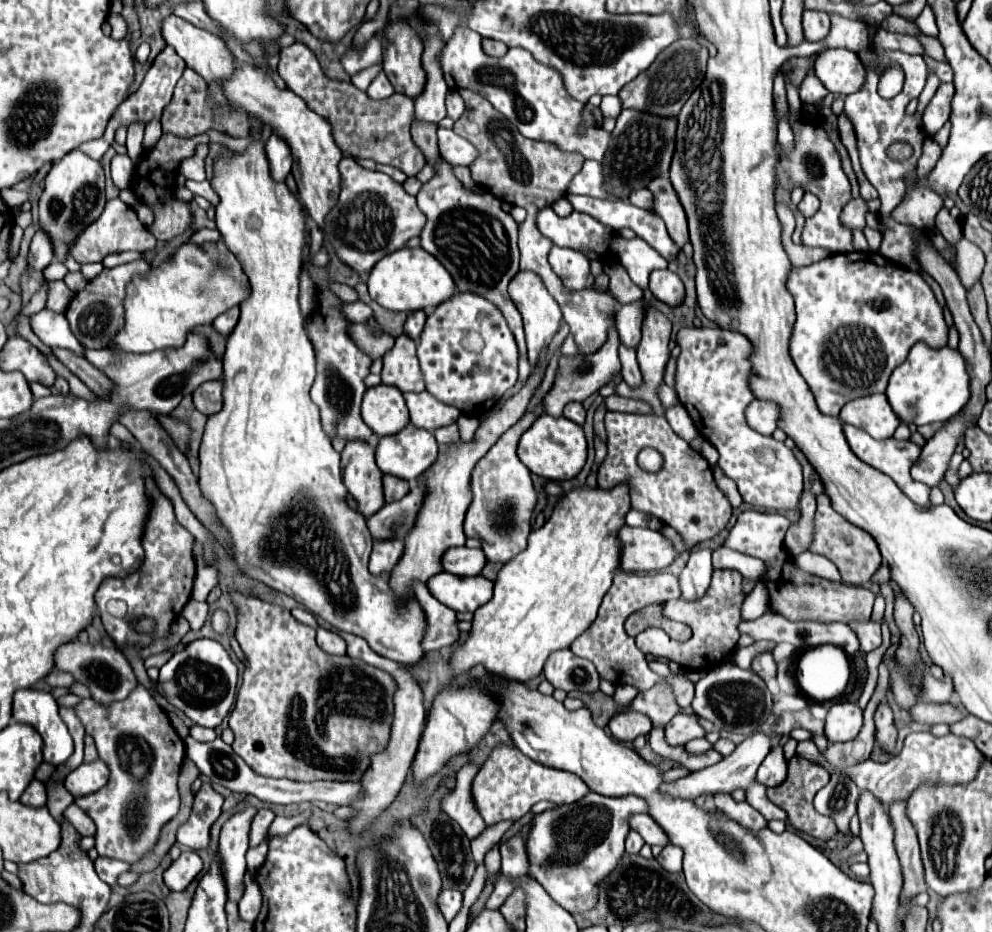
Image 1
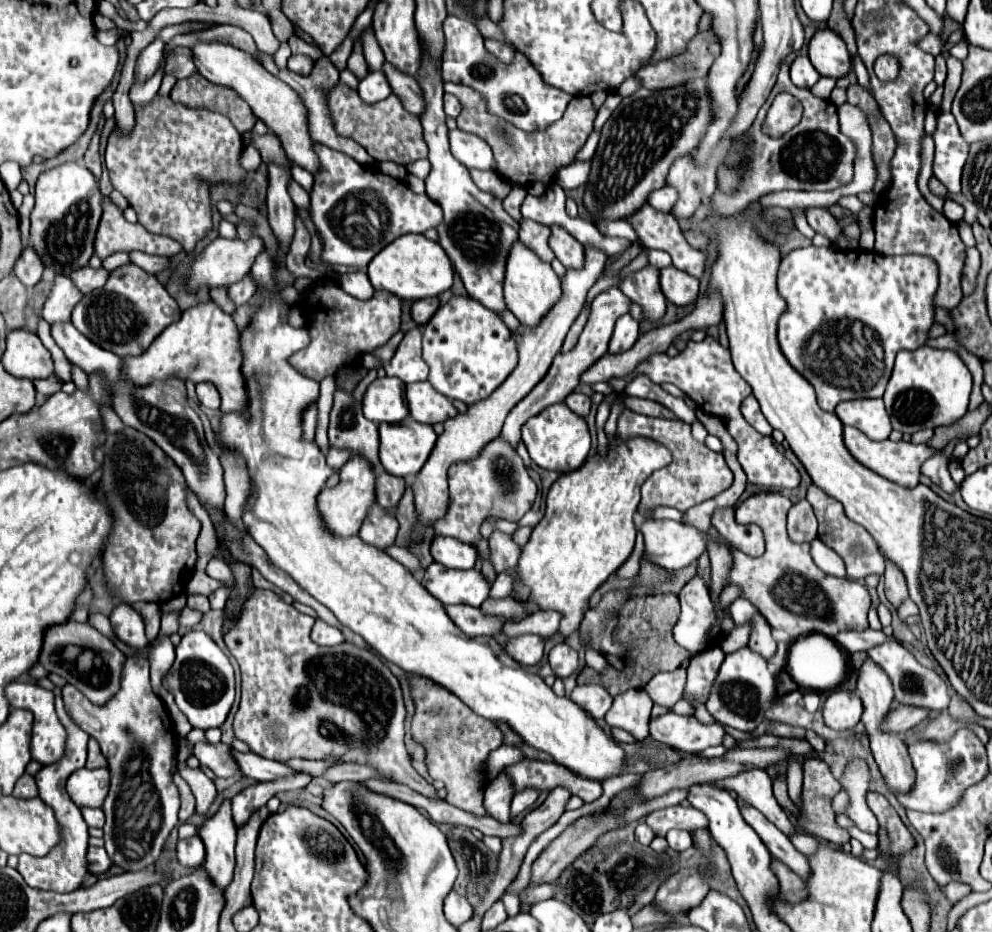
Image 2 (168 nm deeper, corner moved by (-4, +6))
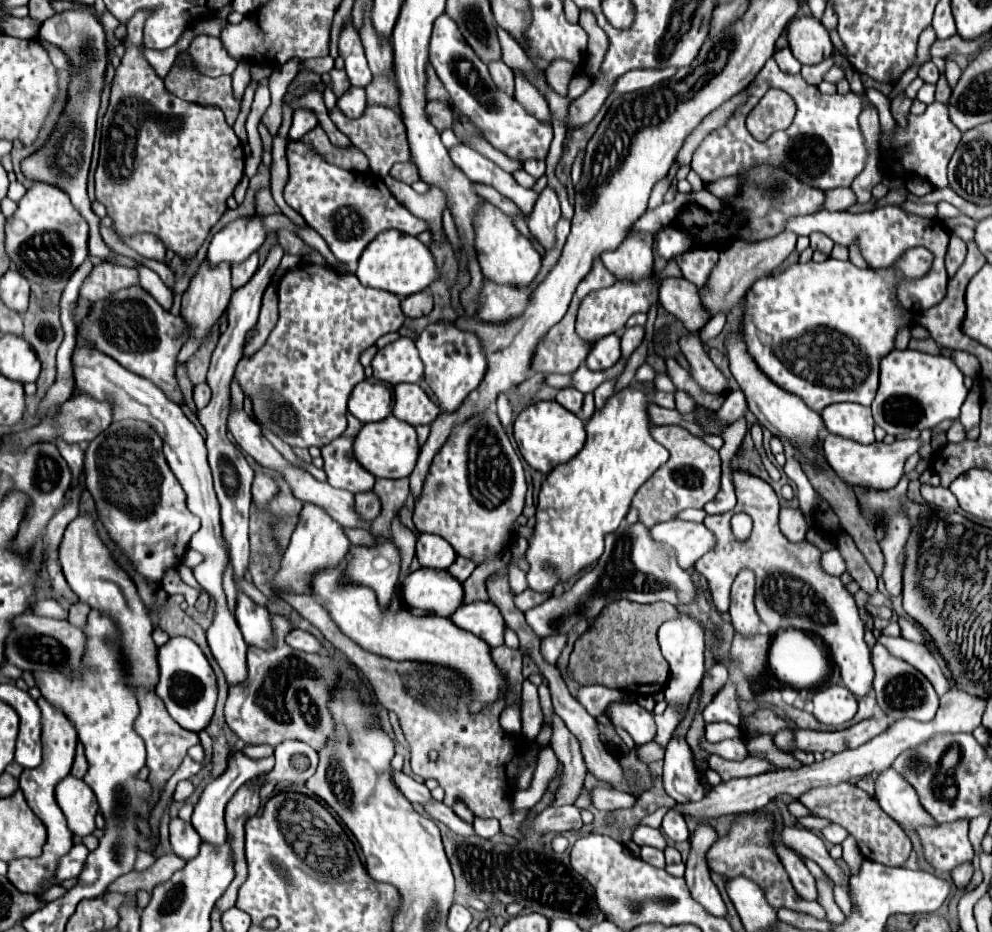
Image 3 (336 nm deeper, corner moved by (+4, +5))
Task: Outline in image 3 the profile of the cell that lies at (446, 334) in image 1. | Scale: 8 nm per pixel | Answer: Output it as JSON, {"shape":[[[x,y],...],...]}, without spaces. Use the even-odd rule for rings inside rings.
{"shape":[[[435,322],[419,334],[415,344],[425,364],[425,380],[433,390],[441,412],[455,412],[461,406],[461,402],[469,396],[469,392],[475,390],[485,376],[487,360],[481,352],[479,340],[475,340],[475,334],[463,332],[455,328],[451,322]]]}

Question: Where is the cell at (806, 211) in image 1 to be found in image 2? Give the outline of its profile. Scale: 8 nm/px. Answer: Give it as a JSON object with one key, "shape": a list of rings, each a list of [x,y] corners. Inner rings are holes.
{"shape":[[[807,207],[807,221],[813,231],[827,235],[831,241],[835,241],[835,237],[839,237],[841,233],[841,229],[837,227],[837,219],[825,207]]]}

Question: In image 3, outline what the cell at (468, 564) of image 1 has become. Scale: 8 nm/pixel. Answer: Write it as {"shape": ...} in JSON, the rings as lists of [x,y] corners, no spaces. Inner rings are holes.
{"shape":[[[421,532],[417,538],[415,556],[423,568],[439,568],[439,570],[449,568],[453,560],[457,558],[455,550],[451,550],[447,540],[435,534],[427,534],[427,532]]]}

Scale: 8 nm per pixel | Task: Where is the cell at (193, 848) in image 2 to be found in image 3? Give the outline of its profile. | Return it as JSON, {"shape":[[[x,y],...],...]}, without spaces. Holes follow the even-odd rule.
{"shape":[[[177,816],[177,818],[171,818],[169,832],[171,832],[171,848],[173,848],[173,852],[179,858],[183,856],[185,860],[195,858],[195,854],[199,852],[199,846],[201,846],[201,836],[193,828],[193,824],[185,822],[185,820],[181,820]]]}

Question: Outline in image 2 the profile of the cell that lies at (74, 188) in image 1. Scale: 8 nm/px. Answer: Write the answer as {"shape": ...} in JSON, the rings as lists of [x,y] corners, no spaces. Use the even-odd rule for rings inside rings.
{"shape":[[[69,161],[39,175],[35,187],[35,209],[31,213],[31,245],[45,267],[69,275],[85,267],[93,255],[95,229],[101,219],[101,189],[95,175],[79,161]]]}

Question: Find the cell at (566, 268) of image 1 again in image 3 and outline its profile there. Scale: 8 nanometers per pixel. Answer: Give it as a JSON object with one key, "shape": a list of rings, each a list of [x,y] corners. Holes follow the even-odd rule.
{"shape":[[[545,186],[535,202],[535,208],[529,216],[529,230],[531,234],[539,240],[539,244],[543,248],[551,248],[555,242],[555,224],[561,218],[561,210],[559,210],[559,198],[557,192],[551,186]]]}

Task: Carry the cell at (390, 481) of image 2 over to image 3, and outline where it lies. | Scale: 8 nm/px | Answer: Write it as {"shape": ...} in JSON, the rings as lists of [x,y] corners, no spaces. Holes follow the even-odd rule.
{"shape":[[[373,492],[367,494],[355,494],[355,510],[363,520],[375,520],[377,514],[381,512],[381,504],[379,498]]]}

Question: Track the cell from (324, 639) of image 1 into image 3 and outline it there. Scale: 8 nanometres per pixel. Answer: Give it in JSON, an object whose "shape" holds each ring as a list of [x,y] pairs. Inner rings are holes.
{"shape":[[[291,630],[287,634],[285,642],[291,648],[301,650],[301,652],[319,652],[319,648],[321,648],[321,642],[315,636],[311,636],[309,632],[305,632],[305,630]]]}

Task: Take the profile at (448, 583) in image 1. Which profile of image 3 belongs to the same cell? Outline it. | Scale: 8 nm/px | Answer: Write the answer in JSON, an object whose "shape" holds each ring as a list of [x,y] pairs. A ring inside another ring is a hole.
{"shape":[[[419,568],[419,570],[407,574],[407,576],[401,580],[399,594],[401,594],[403,606],[405,606],[411,614],[415,614],[415,616],[435,614],[435,616],[445,616],[445,618],[449,618],[449,616],[461,606],[463,586],[461,586],[461,582],[455,580],[447,570]]]}

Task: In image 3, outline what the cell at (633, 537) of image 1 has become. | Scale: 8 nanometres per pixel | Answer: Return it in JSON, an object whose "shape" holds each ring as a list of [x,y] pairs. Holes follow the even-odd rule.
{"shape":[[[669,520],[651,528],[655,540],[667,542],[677,552],[677,562],[681,568],[689,570],[693,564],[715,548],[715,534],[699,522],[687,520]]]}

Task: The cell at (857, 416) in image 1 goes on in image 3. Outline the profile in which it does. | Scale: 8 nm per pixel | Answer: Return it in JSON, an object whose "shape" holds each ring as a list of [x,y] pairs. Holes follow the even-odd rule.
{"shape":[[[849,402],[831,404],[821,412],[821,418],[831,434],[861,444],[875,442],[875,421],[871,416],[871,408],[867,406]]]}

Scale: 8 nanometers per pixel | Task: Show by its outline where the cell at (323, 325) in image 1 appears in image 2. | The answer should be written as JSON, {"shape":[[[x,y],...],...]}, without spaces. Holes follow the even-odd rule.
{"shape":[[[335,389],[331,423],[329,423],[329,443],[333,447],[347,447],[351,453],[359,453],[367,457],[375,471],[381,473],[377,449],[379,449],[379,433],[377,425],[365,419],[361,411],[361,401],[353,397],[353,391]]]}

